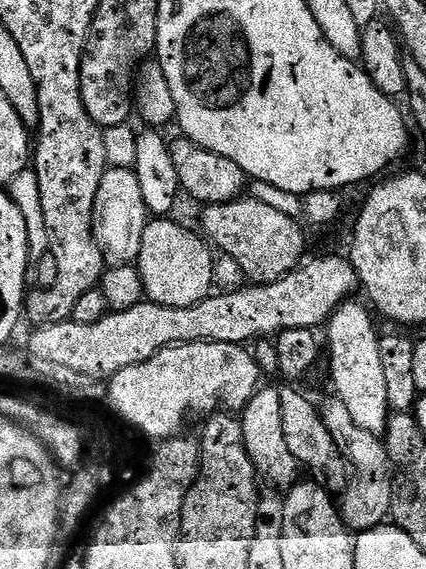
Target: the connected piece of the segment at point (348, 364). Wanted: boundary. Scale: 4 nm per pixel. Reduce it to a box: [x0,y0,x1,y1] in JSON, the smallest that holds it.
[325,299,392,435]

